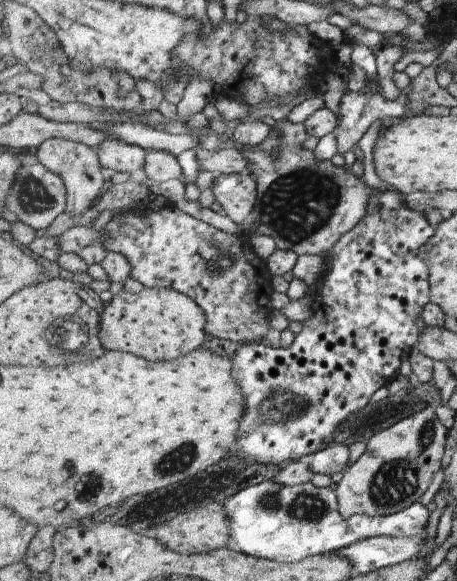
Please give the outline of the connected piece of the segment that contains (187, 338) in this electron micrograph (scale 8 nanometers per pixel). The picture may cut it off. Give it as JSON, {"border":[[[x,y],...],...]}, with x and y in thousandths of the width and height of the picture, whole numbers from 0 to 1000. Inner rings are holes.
{"border":[[[322,494],[315,503],[263,501],[236,522],[221,583],[236,604],[293,606],[324,620],[381,620],[438,602],[457,570],[449,530],[425,511],[385,496]]]}

